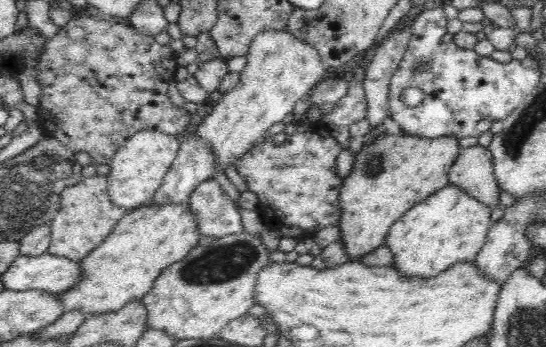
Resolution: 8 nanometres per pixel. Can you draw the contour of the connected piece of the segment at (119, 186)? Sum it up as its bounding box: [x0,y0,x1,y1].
[108,130,181,211]

